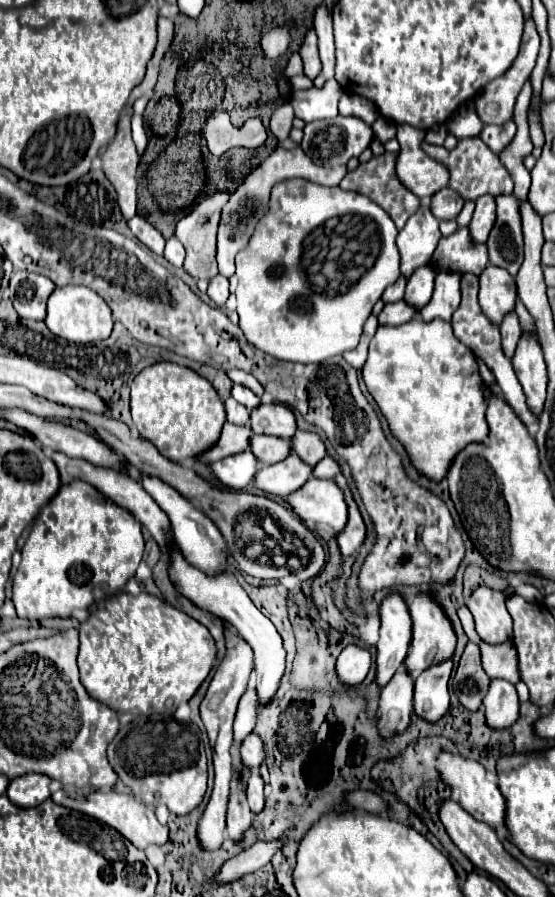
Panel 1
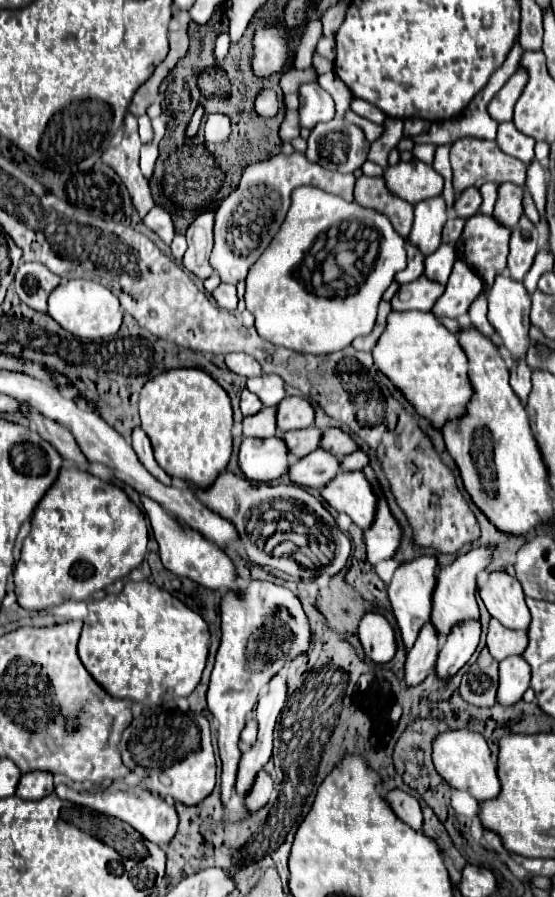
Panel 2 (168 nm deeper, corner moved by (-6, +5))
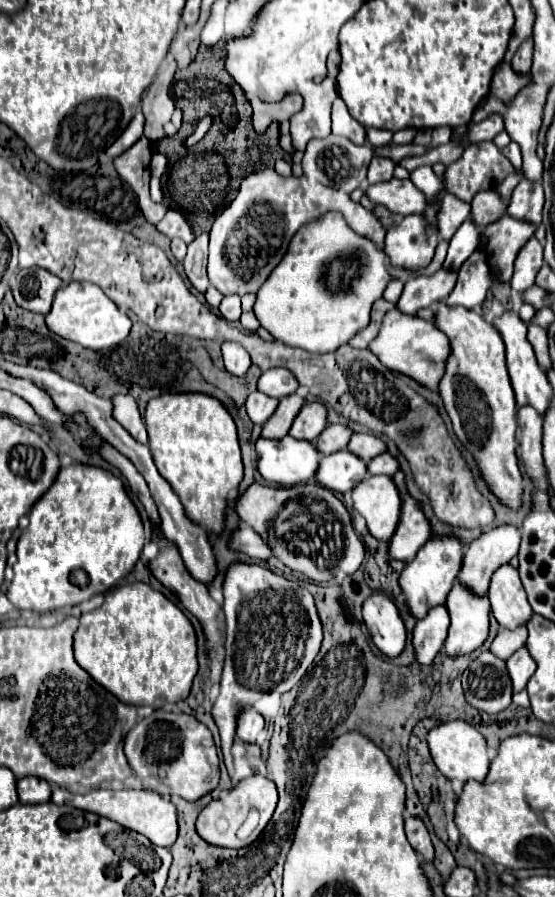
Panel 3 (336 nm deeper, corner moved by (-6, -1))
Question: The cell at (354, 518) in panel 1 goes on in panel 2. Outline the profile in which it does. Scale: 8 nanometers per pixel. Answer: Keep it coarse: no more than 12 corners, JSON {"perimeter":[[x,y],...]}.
{"perimeter":[[387,499],[377,505],[377,517],[365,531],[369,563],[395,557],[403,529]]}

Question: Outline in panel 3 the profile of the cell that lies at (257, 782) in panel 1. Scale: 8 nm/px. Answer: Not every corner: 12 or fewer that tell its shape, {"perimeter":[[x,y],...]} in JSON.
{"perimeter":[[251,775],[211,801],[197,833],[245,847],[269,823],[275,783]]}

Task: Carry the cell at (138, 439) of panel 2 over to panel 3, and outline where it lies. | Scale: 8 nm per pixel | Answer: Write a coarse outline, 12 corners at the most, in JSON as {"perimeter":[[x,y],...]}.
{"perimeter":[[117,395],[115,419],[139,443],[149,443],[133,397]]}

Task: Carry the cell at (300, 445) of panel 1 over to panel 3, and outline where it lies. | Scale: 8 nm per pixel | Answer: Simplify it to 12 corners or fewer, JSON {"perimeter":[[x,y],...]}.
{"perimeter":[[357,433],[347,449],[359,459],[385,453],[385,443],[373,435]]}

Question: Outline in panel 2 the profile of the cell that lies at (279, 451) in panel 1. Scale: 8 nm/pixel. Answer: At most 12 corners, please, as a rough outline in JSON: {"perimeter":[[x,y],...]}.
{"perimeter":[[319,427],[283,433],[289,453],[301,459],[321,445]]}

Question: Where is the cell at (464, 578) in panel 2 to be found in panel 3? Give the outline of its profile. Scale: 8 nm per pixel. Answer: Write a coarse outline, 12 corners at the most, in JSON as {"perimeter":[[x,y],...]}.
{"perimeter":[[511,525],[467,547],[457,581],[483,597],[495,569],[517,555]]}

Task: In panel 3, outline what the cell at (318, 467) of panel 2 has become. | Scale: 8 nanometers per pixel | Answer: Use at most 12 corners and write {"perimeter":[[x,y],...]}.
{"perimeter":[[343,449],[321,459],[315,481],[335,495],[367,477],[363,459]]}

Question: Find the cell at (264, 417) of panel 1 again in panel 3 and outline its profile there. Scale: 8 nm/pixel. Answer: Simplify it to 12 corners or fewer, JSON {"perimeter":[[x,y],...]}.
{"perimeter":[[303,403],[289,435],[313,441],[327,425],[327,407]]}

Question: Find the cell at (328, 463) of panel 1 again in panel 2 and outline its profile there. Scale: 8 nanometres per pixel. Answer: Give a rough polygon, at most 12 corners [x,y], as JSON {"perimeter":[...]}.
{"perimeter":[[363,451],[343,457],[343,471],[359,471],[369,465]]}

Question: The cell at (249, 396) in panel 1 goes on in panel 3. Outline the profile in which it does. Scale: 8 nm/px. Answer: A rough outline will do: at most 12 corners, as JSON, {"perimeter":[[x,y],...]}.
{"perimeter":[[269,369],[257,391],[275,399],[295,393],[297,379],[287,369]]}

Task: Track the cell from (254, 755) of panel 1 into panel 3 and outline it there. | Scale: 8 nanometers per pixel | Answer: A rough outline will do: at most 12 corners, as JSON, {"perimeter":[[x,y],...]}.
{"perimeter":[[253,707],[241,711],[237,737],[255,743],[263,717]]}

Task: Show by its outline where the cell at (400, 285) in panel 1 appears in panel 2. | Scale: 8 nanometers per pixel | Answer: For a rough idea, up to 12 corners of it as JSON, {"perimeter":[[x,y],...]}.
{"perimeter":[[407,243],[407,267],[399,271],[399,285],[417,279],[425,271],[423,253]]}

